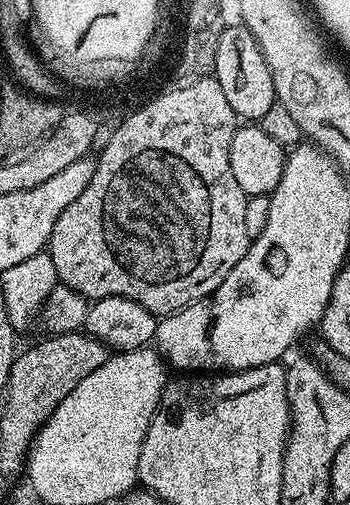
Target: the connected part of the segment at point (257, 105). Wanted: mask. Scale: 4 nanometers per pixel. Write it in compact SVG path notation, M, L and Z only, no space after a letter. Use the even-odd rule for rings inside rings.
M225 25L219 37L216 50L215 65L212 74L223 88L227 102L241 121L260 121L267 109L277 102L275 81L271 81L271 69L267 69L267 61L263 57L263 49L259 49L259 41L244 25Z

